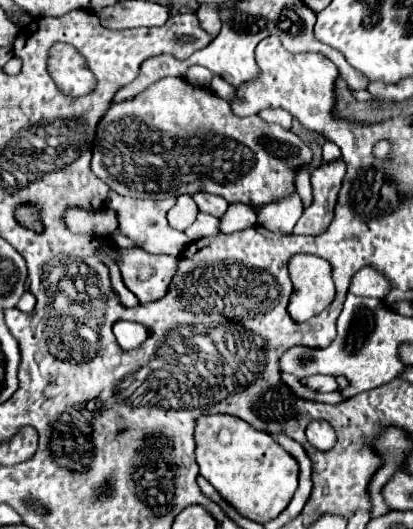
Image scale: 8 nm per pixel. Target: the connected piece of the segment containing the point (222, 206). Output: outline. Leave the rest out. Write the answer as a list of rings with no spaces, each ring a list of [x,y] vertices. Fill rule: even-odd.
[[[198,192],[192,196],[194,202],[198,204],[198,210],[200,212],[206,212],[206,214],[212,214],[216,218],[220,218],[226,208],[228,208],[228,202],[224,202],[224,198],[220,196],[214,196],[214,194],[206,194],[206,192]]]

